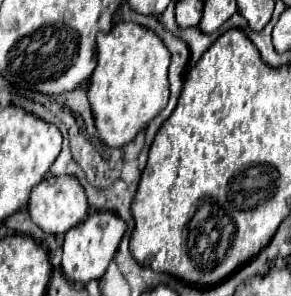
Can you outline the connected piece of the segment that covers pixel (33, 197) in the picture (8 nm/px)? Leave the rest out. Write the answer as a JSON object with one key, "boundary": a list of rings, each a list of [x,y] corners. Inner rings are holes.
{"boundary":[[[46,175],[30,193],[30,201],[28,201],[28,213],[32,217],[32,221],[44,231],[44,233],[52,233],[52,235],[62,235],[68,229],[76,227],[80,221],[84,221],[84,217],[88,215],[88,201],[86,201],[86,193],[84,187],[80,185],[80,181],[74,175]]]}

